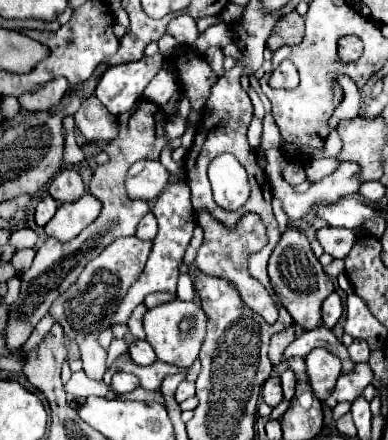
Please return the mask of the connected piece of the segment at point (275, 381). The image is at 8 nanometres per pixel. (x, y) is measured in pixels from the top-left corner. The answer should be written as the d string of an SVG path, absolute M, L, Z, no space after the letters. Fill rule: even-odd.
M271 376L265 384L263 384L263 402L267 402L271 408L275 408L281 400L283 400L283 392L281 392L281 382L279 376Z

